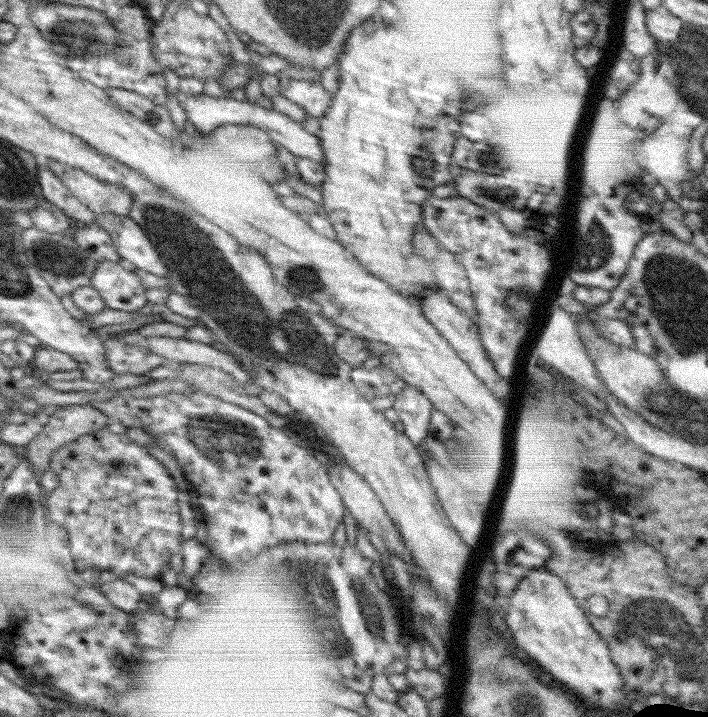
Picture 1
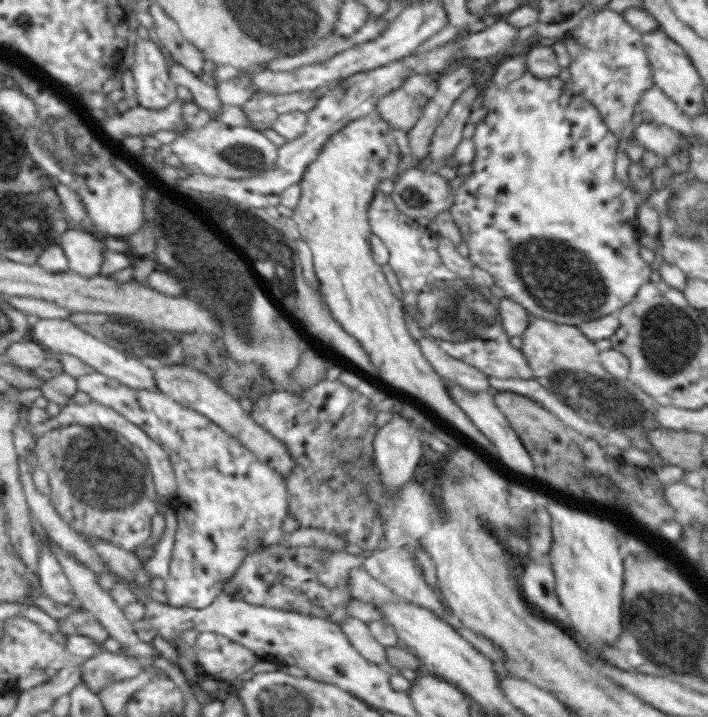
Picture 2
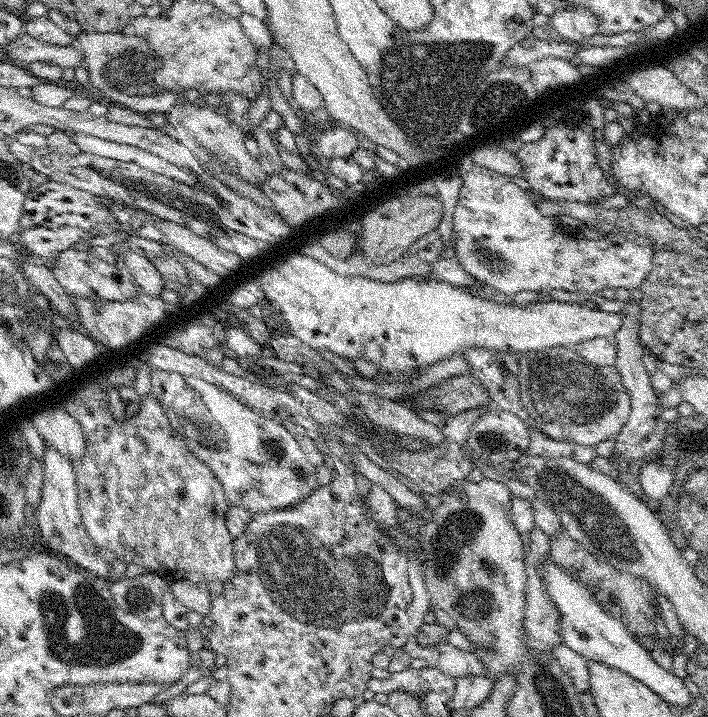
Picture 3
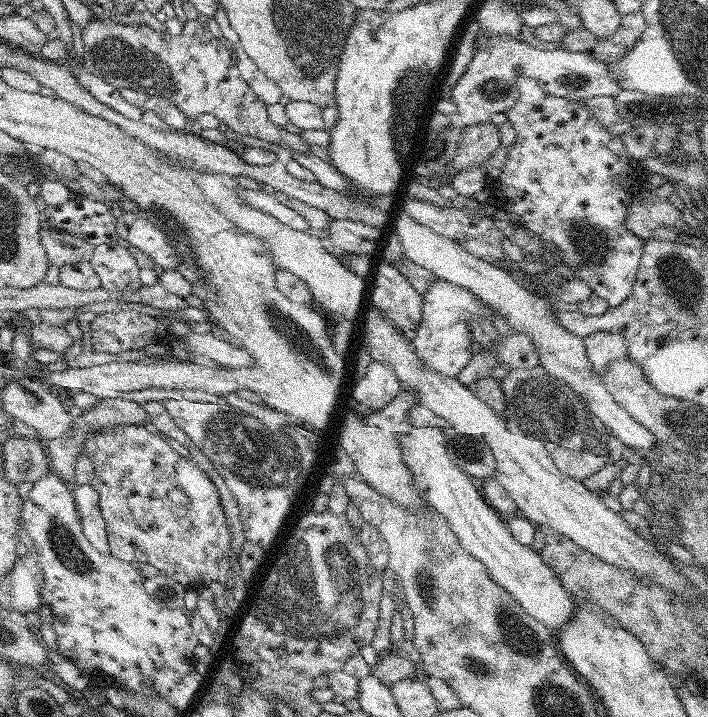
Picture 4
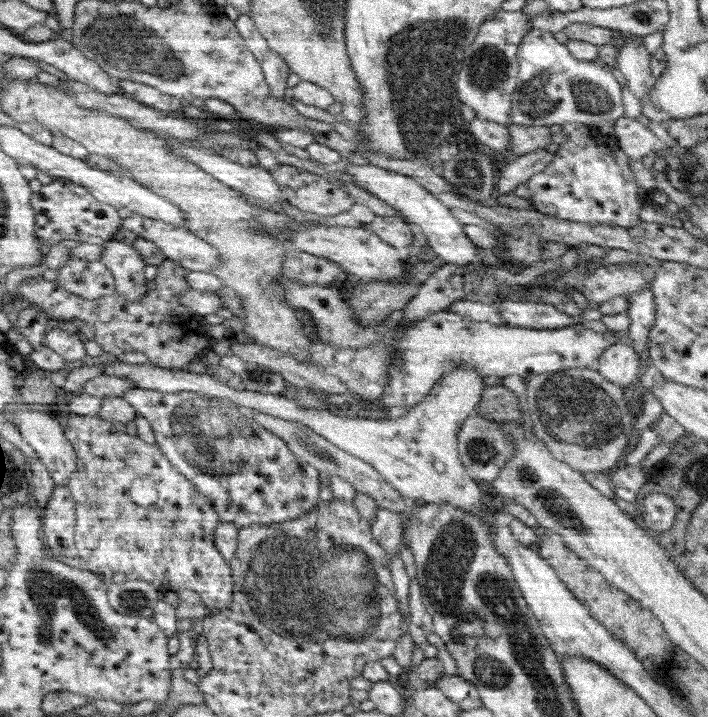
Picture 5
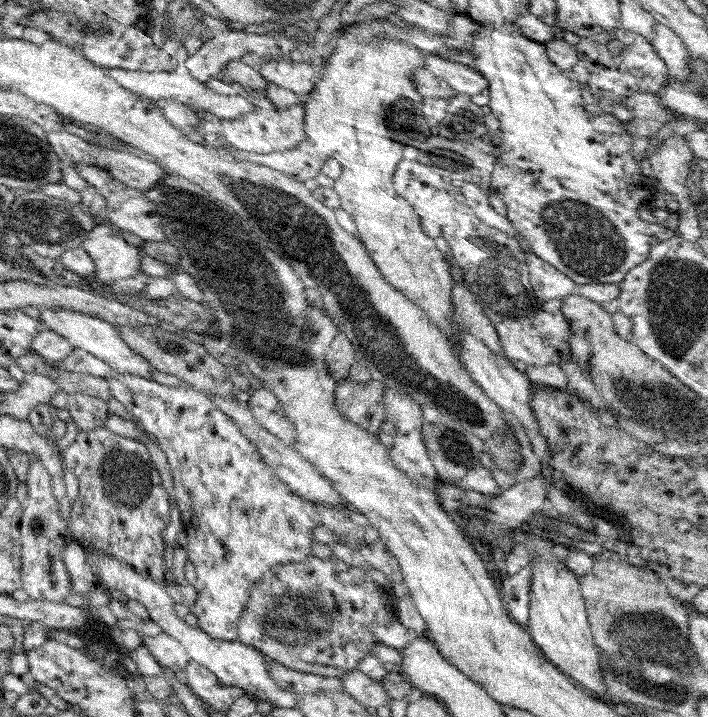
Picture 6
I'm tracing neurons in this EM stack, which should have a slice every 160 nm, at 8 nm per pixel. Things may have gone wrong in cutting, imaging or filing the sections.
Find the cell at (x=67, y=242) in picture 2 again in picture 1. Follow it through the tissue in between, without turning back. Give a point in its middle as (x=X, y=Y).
(x=122, y=290)

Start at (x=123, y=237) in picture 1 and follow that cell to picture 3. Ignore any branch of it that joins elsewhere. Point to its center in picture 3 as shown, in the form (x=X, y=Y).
(x=392, y=327)

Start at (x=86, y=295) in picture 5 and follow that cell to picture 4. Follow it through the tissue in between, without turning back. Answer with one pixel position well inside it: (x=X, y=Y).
(x=79, y=276)

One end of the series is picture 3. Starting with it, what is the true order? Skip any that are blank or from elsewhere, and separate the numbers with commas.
3, 5, 4, 1, 6, 2

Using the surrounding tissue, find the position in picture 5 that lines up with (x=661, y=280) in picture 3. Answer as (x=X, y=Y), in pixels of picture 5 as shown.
(x=679, y=295)

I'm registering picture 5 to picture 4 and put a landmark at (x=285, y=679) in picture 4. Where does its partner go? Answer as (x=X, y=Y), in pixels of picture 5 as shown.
(x=296, y=683)

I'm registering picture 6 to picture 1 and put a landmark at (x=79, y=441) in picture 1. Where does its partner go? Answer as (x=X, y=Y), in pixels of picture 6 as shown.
(x=95, y=444)

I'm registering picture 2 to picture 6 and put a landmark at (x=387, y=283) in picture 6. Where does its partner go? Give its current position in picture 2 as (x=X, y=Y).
(x=339, y=308)

